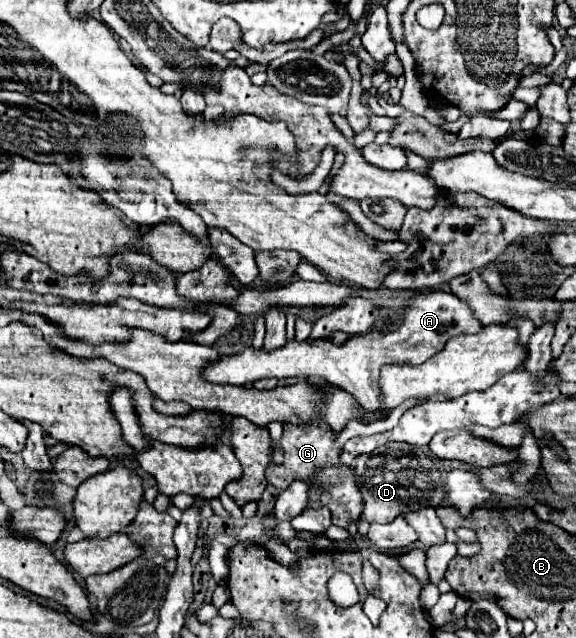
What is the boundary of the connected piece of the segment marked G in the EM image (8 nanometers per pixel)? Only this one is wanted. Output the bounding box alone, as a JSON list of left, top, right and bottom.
[265,423,363,527]

